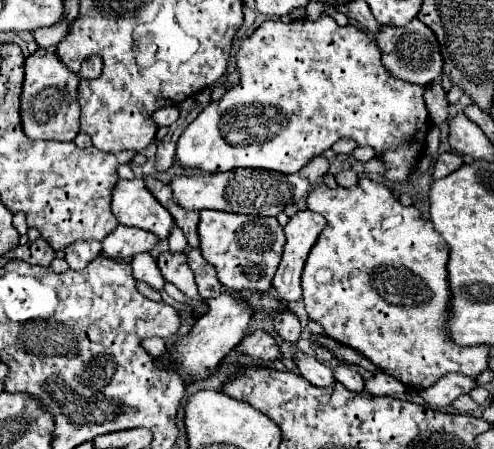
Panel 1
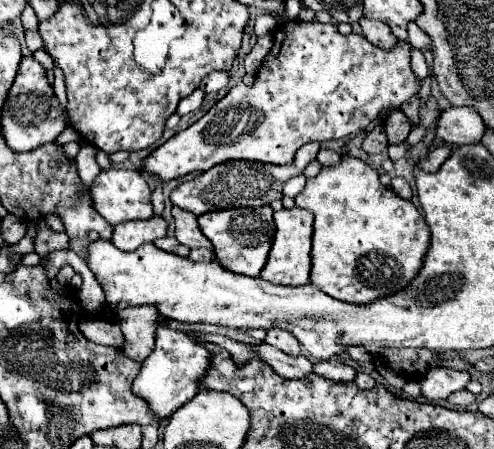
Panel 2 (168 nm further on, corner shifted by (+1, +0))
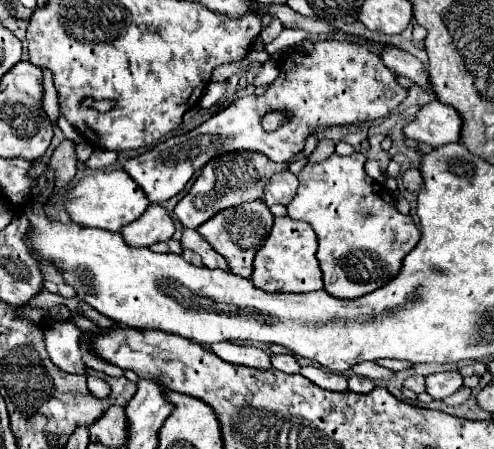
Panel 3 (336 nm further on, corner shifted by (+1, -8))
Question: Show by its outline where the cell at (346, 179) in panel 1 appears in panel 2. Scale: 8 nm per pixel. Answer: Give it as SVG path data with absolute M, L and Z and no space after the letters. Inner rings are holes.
M322 148L322 150L316 154L316 160L318 160L322 166L334 166L334 164L340 162L340 154L334 152L334 150Z

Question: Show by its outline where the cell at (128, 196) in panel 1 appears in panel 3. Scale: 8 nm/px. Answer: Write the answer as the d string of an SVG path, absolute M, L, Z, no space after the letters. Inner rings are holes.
M98 170L84 176L84 180L72 188L66 200L66 210L76 224L118 232L122 226L138 220L150 206L144 190L124 170Z

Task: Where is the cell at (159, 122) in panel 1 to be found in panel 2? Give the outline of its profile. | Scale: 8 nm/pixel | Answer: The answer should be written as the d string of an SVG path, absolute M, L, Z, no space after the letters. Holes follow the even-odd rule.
M196 88L192 94L188 94L180 104L178 104L178 114L180 116L184 116L184 114L190 114L190 112L194 112L194 110L198 110L200 108L200 104L202 104L202 100L204 100L204 90L200 90L200 88Z

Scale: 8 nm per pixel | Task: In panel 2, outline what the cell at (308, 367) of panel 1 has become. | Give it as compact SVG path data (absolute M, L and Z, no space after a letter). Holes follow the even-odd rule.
M262 342L262 344L252 344L250 350L262 360L266 362L276 374L284 376L284 378L304 378L306 374L312 372L312 362L306 356L288 356L284 352L280 352L278 348L272 348L270 344Z

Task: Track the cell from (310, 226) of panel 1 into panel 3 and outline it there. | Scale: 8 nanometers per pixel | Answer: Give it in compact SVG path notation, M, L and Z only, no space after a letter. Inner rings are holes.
M282 216L274 220L272 232L260 252L256 252L256 264L252 272L252 282L264 292L312 292L322 288L322 272L316 258L316 234L308 222L292 220Z

